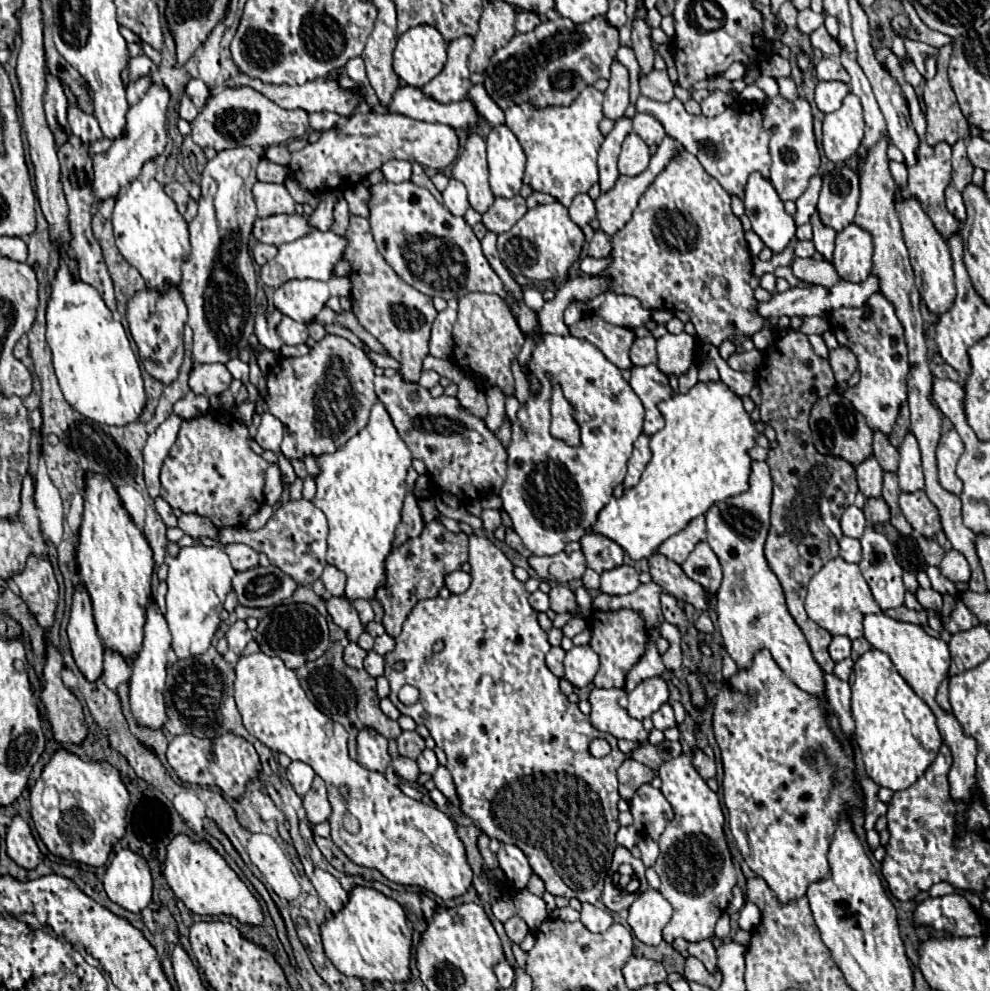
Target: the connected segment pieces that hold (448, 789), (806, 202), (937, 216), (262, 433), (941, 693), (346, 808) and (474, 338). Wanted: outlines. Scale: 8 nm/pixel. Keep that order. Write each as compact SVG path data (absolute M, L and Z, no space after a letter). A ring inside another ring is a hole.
M439 766L439 768L437 768L437 772L433 774L433 782L435 782L435 786L437 786L449 800L457 798L457 790L455 790L453 778L451 778L451 774L449 774L449 770L447 770L445 766Z
M821 174L813 176L809 182L809 188L805 190L805 194L797 200L797 212L795 212L795 224L807 224L811 214L817 210L817 200L819 200L819 192L821 192Z
M921 138L919 162L909 168L909 182L903 188L903 196L915 194L919 198L923 210L933 220L935 228L941 232L943 238L947 238L947 234L951 234L951 230L959 232L959 228L961 228L961 222L955 220L945 208L945 188L951 184L951 172L953 172L953 168L951 168L951 146L947 142L939 142L937 146L927 146L925 140Z
M265 412L261 416L261 424L257 428L255 434L255 442L263 448L263 450L271 450L271 452L279 452L283 440L283 424L269 412Z
M947 678L941 682L941 686L939 686L939 690L937 690L937 704L939 704L939 708L941 710L945 710L947 714L951 714L951 704L949 704L949 682L947 682Z
M255 652L249 656L239 656L239 662L235 666L235 702L237 708L243 716L243 726L257 738L261 740L267 748L279 754L287 754L291 760L299 760L309 764L317 776L323 778L327 792L329 792L329 802L333 808L333 814L329 818L331 824L331 838L333 842L347 854L349 860L353 860L359 866L375 868L379 870L387 880L405 884L405 886L419 886L423 890L433 892L435 896L443 900L453 900L463 896L473 882L473 870L467 862L465 846L461 838L457 836L457 824L455 820L437 810L435 806L427 806L421 800L413 800L405 796L395 784L387 782L387 778L379 772L371 772L363 768L359 762L353 762L347 752L347 730L327 718L323 712L315 708L315 704L307 698L305 690L301 688L301 682L293 670L285 666L281 658L267 656L263 652ZM341 788L349 788L349 798L343 800ZM345 816L355 816L359 820L359 832L351 834L345 828Z
M469 292L459 300L453 356L457 366L467 368L469 374L477 376L479 382L485 384L483 388L497 384L503 390L503 394L513 394L511 360L519 354L523 342L525 334L521 332L507 302L499 294Z

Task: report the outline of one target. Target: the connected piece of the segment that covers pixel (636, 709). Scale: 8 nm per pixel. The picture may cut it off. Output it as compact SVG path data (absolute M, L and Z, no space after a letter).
M655 676L655 678L647 678L641 684L637 684L637 688L631 690L627 696L629 696L629 706L627 706L629 716L643 720L651 716L653 712L657 712L659 706L667 702L669 688L663 678Z

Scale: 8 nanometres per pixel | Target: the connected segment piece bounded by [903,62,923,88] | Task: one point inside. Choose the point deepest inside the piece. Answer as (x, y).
(912, 76)

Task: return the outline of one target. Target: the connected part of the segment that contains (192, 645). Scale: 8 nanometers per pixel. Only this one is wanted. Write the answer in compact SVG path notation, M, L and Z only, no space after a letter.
M217 546L181 548L177 558L167 556L165 562L169 564L169 576L167 576L169 590L167 590L165 618L173 636L171 646L179 660L205 654L219 626L219 614L223 610L225 596L231 592L231 578L235 576L235 570L227 554Z

